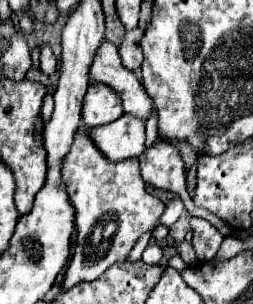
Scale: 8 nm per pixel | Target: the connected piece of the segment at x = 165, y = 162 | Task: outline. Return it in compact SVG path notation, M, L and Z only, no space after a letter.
M158 139L140 157L140 171L142 171L142 177L148 185L180 193L180 197L191 215L206 219L224 236L232 233L230 225L206 209L194 205L186 189L185 164L180 157L178 147L174 143L166 141L166 139Z

